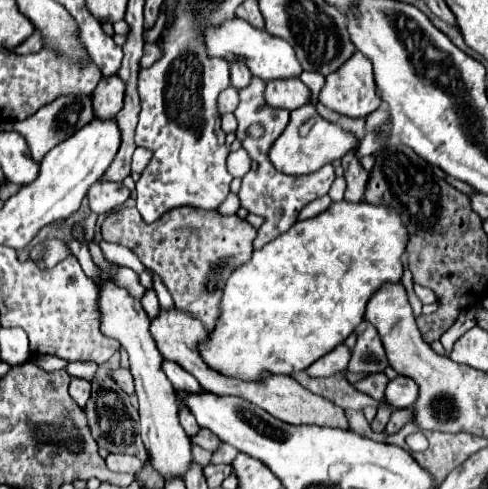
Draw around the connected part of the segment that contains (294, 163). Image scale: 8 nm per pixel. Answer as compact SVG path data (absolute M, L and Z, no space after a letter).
M307 103L305 107L297 107L291 111L291 121L287 129L279 135L279 139L273 143L269 151L269 159L275 165L275 169L285 175L305 175L305 173L319 171L325 163L343 159L357 145L359 145L359 137L355 133L345 131L331 121L325 121L315 111L315 105Z

